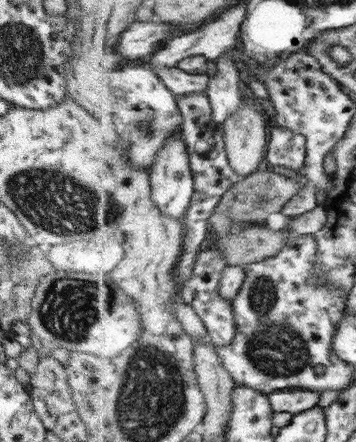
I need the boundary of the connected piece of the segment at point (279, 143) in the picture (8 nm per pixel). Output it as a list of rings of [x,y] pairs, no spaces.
[[[278,125],[271,130],[266,156],[271,166],[284,166],[299,173],[306,165],[306,157],[305,136]]]

